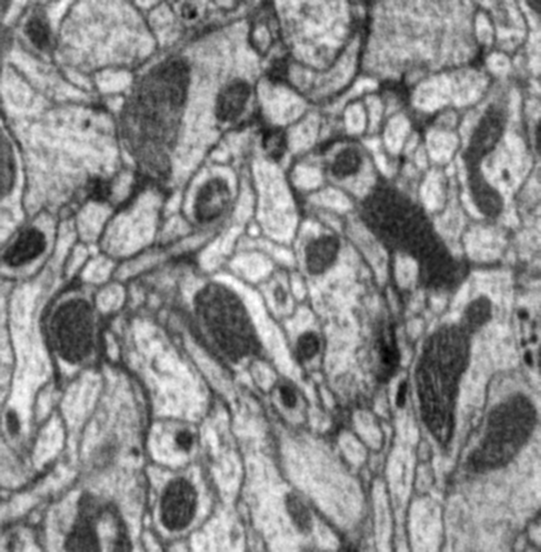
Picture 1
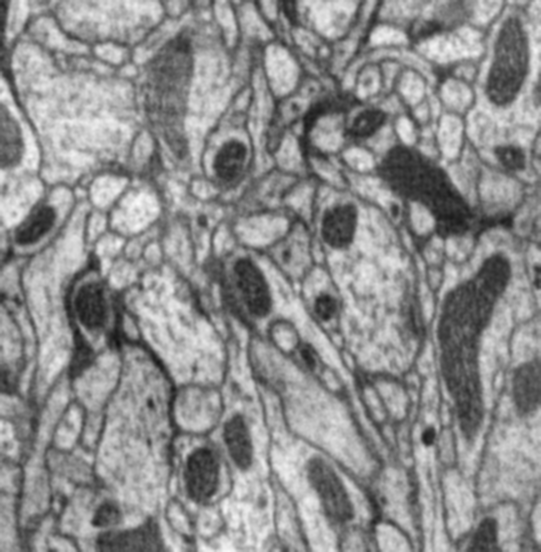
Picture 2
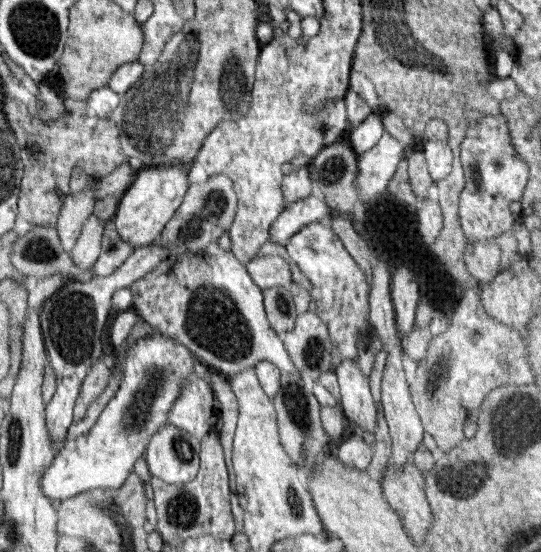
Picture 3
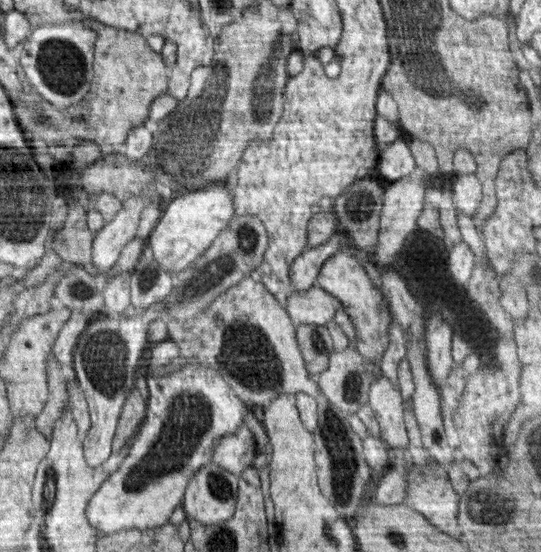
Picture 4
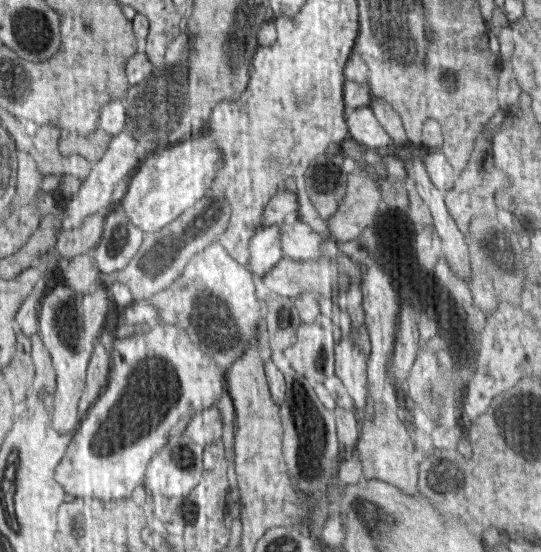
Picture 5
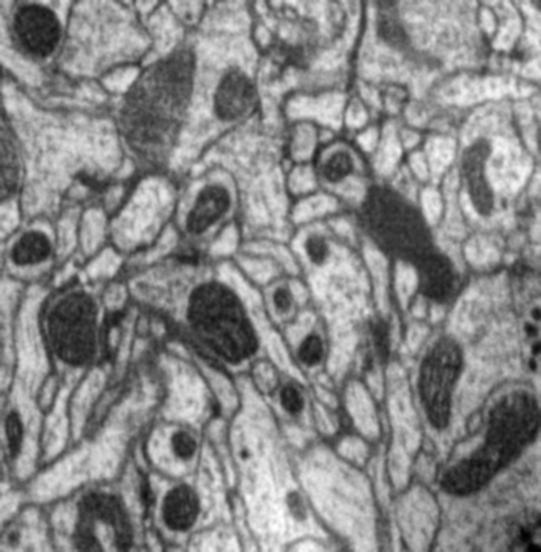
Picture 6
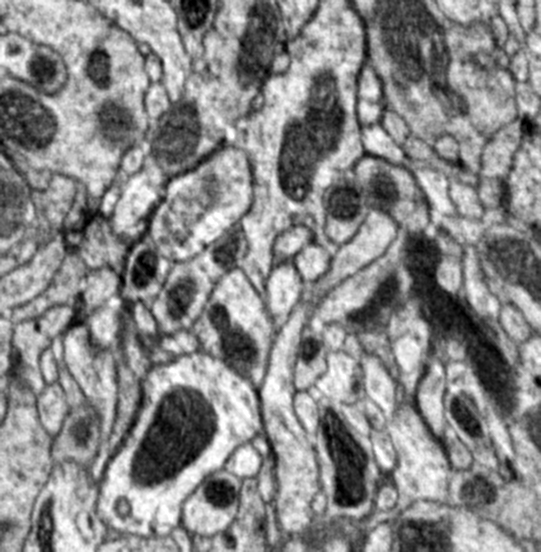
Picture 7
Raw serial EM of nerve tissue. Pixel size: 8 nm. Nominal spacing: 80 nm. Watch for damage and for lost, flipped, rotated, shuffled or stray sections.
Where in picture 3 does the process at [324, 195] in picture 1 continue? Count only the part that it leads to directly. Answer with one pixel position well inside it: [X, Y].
[311, 210]

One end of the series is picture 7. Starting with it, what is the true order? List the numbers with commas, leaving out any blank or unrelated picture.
7, 5, 4, 3, 6, 1, 2

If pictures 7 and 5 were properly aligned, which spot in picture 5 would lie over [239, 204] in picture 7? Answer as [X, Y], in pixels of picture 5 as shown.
[219, 175]

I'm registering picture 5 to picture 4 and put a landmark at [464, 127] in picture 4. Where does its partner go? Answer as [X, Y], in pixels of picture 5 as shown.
[434, 98]

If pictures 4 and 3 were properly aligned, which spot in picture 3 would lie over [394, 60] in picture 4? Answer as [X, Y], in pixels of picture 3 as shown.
[366, 30]

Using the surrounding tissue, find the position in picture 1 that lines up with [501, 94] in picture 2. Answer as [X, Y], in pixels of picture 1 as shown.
[489, 136]

